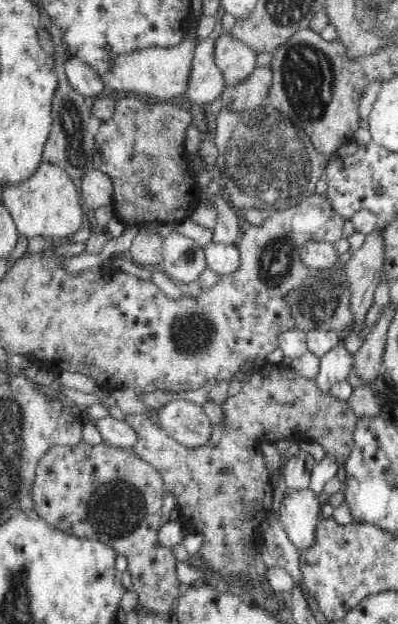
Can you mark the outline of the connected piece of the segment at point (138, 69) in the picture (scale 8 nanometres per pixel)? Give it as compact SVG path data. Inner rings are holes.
M195 19L190 31L173 47L149 47L116 57L113 69L109 73L103 74L102 80L113 90L148 94L153 101L165 102L178 99L185 95L189 86L191 61L193 61L194 51L200 40L197 35L197 27L198 21Z

